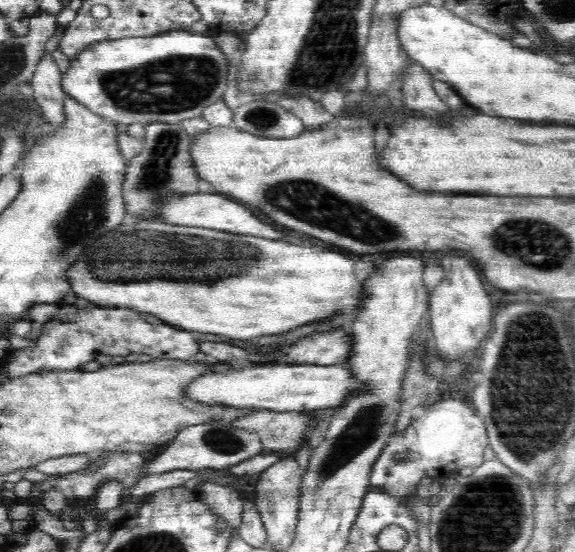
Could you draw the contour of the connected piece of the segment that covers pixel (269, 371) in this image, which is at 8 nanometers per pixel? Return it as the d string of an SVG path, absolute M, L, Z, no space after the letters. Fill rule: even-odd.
M234 366L234 368L242 368L242 374L218 374L218 378L200 378L186 388L186 397L192 401L210 403L210 405L224 404L290 412L290 410L336 408L352 394L366 390L366 382L358 381L358 378L354 377L348 368L342 368L342 366Z

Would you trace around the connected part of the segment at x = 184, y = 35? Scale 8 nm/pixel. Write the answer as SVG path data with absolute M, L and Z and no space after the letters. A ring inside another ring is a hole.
M168 31L151 37L128 37L113 41L93 42L82 49L62 76L62 90L68 97L94 114L124 124L176 124L181 120L200 117L206 106L223 100L228 88L228 57L211 39L211 33Z

